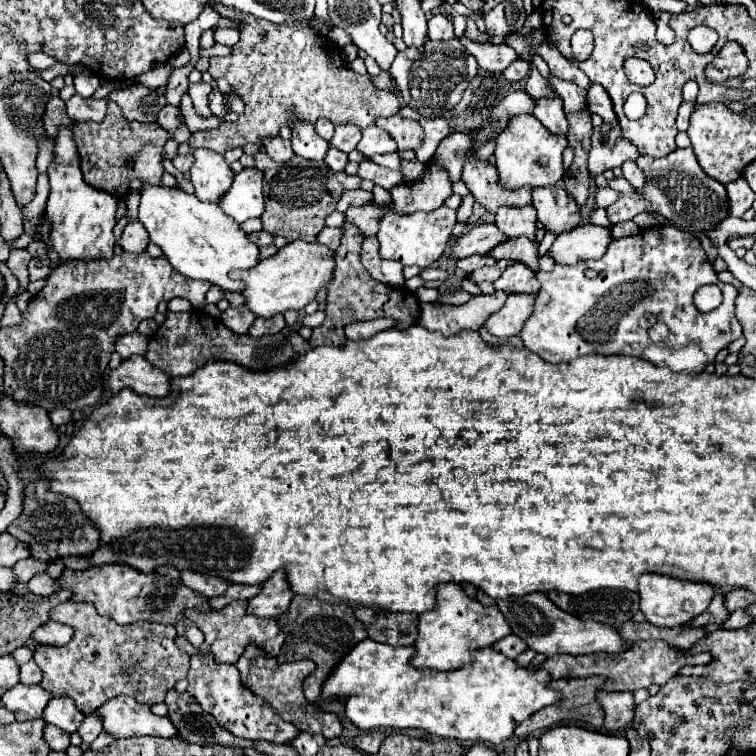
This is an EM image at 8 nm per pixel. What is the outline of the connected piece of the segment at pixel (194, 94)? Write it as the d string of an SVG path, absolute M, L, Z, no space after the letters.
M196 82L196 84L190 84L190 88L188 88L188 94L190 94L192 102L194 102L194 110L202 118L210 118L212 116L210 108L208 108L210 90L212 90L212 86L206 84L206 82Z

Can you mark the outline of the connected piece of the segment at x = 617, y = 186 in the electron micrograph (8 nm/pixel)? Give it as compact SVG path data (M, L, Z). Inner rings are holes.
M616 176L608 186L614 188L614 190L618 190L618 192L622 192L622 194L626 194L626 196L634 196L634 194L638 194L638 192L628 184L628 180L624 180L622 176Z

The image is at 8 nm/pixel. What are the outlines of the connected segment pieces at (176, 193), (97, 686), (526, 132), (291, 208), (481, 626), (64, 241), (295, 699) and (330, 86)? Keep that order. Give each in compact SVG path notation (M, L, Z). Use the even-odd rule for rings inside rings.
M142 182L138 220L148 230L150 240L162 248L172 268L186 278L208 280L224 290L240 292L244 284L240 280L232 280L230 272L248 270L258 262L258 246L246 238L242 228L230 220L218 204L202 202L182 188L152 186Z
M64 602L52 608L50 620L74 628L74 638L66 646L34 650L34 662L42 670L40 686L52 696L68 696L74 704L90 714L94 708L116 696L134 696L140 704L160 704L174 684L186 678L190 656L174 642L176 628L154 622L120 626L106 616L98 616L92 604Z
M528 114L516 116L510 126L498 134L496 138L496 170L498 170L498 182L506 190L518 190L526 184L530 186L554 186L564 176L564 164L562 164L562 152L566 148L568 140L562 136L550 134L540 120Z
M264 150L254 154L254 168L258 168L264 174L266 210L260 216L262 226L272 236L284 236L288 242L314 242L316 234L324 228L326 216L334 212L340 196L346 190L360 188L360 176L350 176L346 172L330 172L326 164L318 162L290 162L288 166L284 166L270 160L270 156L266 156Z
M440 584L436 594L436 606L430 612L418 616L418 638L414 642L416 654L410 664L426 670L454 670L472 662L472 652L492 646L500 638L510 634L504 616L496 606L482 606L468 598L456 584Z
M62 128L54 140L54 162L48 168L48 178L50 178L50 196L48 196L48 210L44 218L50 222L50 232L48 232L48 248L54 250L62 262L74 260L74 258L104 258L108 260L114 252L114 234L112 228L116 224L116 206L118 200L116 196L92 188L90 184L84 182L82 172L80 172L80 158L76 152L76 144L72 140L72 128Z
M254 644L244 650L242 658L236 662L236 668L240 670L242 684L252 694L264 698L274 708L274 712L278 712L278 716L282 716L286 722L294 724L298 730L306 730L310 734L324 734L326 738L338 738L340 732L342 732L342 724L334 716L330 716L330 714L326 714L322 710L316 710L302 694L302 682L310 672L313 672L315 664L311 660L294 661L290 662L290 664L276 664L274 660L268 660L262 654L264 652Z
M214 4L220 16L242 20L240 40L232 46L228 58L210 58L210 76L214 80L228 78L230 86L240 94L246 104L244 114L236 122L224 122L214 130L196 132L188 144L192 148L210 148L224 154L232 148L240 148L248 142L262 144L264 138L276 138L282 126L292 124L292 116L300 122L316 122L320 116L328 118L334 126L354 124L358 128L368 128L376 118L390 118L400 110L398 96L374 86L372 76L356 74L344 66L340 48L326 36L316 34L304 24L270 24L258 20L256 16L244 16Z

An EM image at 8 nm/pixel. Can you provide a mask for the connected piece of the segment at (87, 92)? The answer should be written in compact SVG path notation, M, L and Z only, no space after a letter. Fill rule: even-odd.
M82 72L78 76L74 76L74 88L80 96L84 98L90 98L100 86L100 80L96 74L90 74L90 72Z

